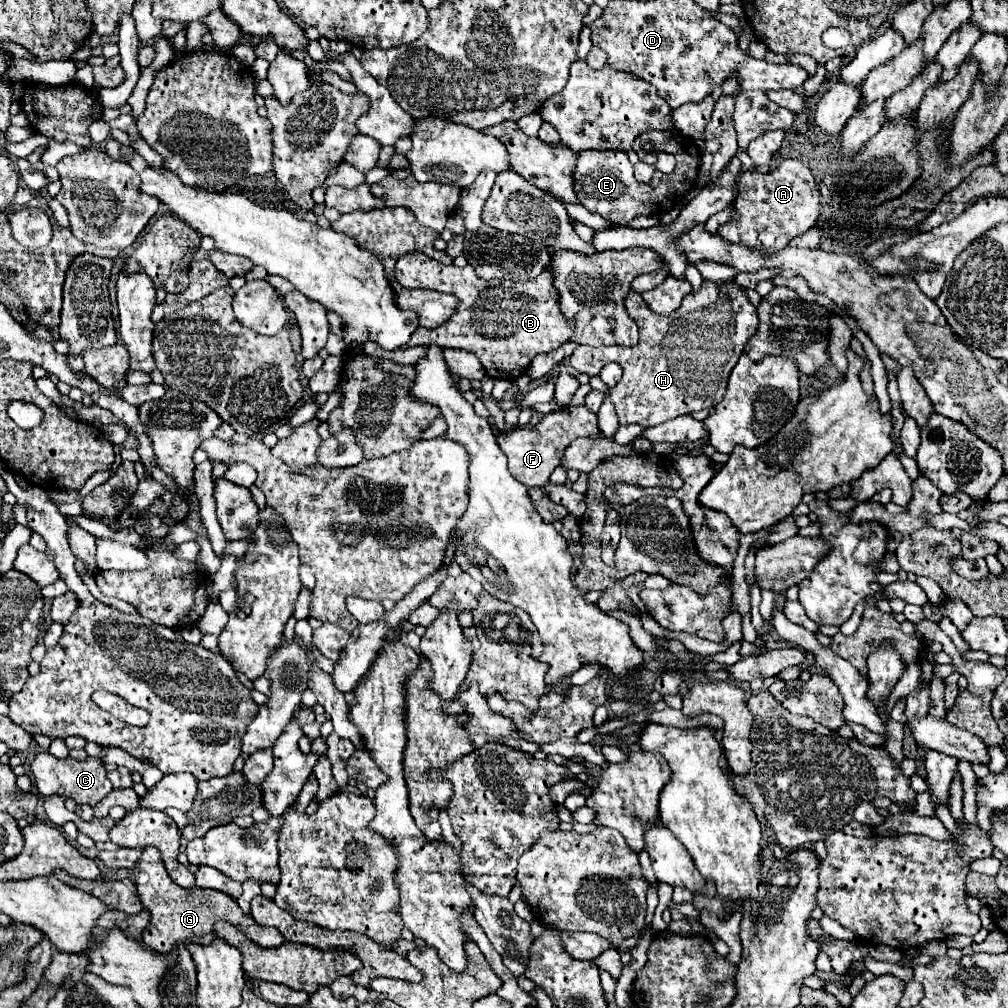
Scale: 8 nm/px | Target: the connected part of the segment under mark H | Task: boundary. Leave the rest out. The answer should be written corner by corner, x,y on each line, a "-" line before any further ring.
703,280
701,288
687,294
683,298
683,304
671,316
659,316
651,312
651,308
647,308
641,294
633,290
627,294
625,308
627,308
627,314
639,326
637,346
633,348
623,348
619,344
599,346
599,348
577,346
569,360
577,372
585,372
589,376
597,374
607,362
617,362
623,368
623,378
611,388
609,398
615,404
619,424
641,424
643,428
657,426
661,422
667,422
683,414
691,414
695,410
713,408
723,398
729,372
737,364
741,352
745,350
747,340
755,334
755,328
759,324
755,306
749,302
745,288
741,288
735,280
727,280
727,282

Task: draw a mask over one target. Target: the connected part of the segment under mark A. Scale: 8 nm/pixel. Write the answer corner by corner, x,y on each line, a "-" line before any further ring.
783,160
775,170
761,174
755,168
743,170
737,180
735,212
729,222
719,226
719,234
735,244
777,252
795,236
805,234
819,218
819,188
811,170
799,160

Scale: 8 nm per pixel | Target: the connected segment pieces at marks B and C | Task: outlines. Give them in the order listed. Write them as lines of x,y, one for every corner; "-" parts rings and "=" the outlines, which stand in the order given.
411,252
397,260
395,278
401,286
407,288
451,292
459,298
457,312
447,324
433,330
417,328
409,346
425,346
433,342
441,348
469,350
481,360
485,372
491,378
505,378
511,382
517,380
527,372
531,360
537,354
559,348
571,338
571,332
575,330
571,320
559,312
559,292
555,292
555,284
551,284
551,268
543,268
539,276
529,280
481,280
473,266
443,266
427,254
=
37,752
31,762
31,772
41,798
61,796
73,798
77,804
95,806
103,796
107,796
113,790
113,784
107,778
107,770
103,768
103,762
95,756
87,756
85,760
73,760
73,758
55,758
49,752

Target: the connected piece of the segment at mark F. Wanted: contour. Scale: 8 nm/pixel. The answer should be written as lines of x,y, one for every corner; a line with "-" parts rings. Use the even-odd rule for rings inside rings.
563,406
557,412
545,414
541,422
533,428
517,428
511,432
501,432
497,436
497,442
501,450
509,458
509,472
527,488
531,486
543,486
549,482
551,472
559,466
559,458
563,456
563,450
575,440
575,438
593,438
599,434
595,414
587,410
585,406

